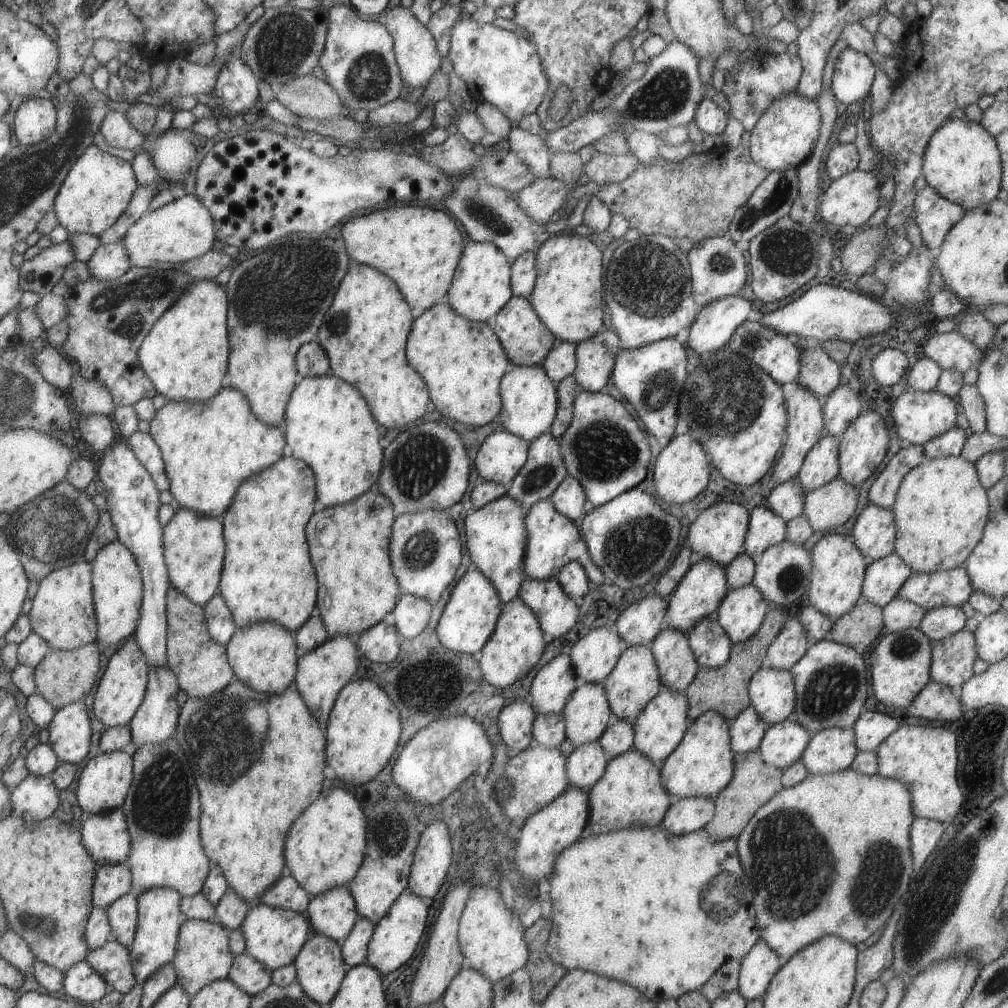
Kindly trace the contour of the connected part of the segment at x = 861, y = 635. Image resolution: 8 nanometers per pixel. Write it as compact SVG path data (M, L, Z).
M860 599L854 608L832 622L826 638L860 650L868 647L883 627L882 608Z

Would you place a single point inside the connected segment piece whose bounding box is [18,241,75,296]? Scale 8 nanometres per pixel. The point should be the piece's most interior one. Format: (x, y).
(41, 273)

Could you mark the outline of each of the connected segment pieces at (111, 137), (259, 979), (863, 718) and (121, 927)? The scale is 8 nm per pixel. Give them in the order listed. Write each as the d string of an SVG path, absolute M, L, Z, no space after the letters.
M108 111L99 128L105 144L116 149L132 151L135 146L144 142L143 134L133 130L133 126L127 122L124 114Z
M247 952L235 955L228 972L231 979L243 992L253 996L267 988L272 982L272 971L265 968Z
M863 711L852 727L857 751L874 752L898 728L898 720L891 716Z
M132 893L124 894L105 909L111 929L110 939L129 949L134 939L137 924L135 895Z

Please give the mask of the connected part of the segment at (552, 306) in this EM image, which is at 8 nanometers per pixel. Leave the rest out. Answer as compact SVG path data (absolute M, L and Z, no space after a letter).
M570 230L549 235L535 252L535 268L535 282L527 299L556 341L579 344L603 329L603 266L601 249L595 243Z

